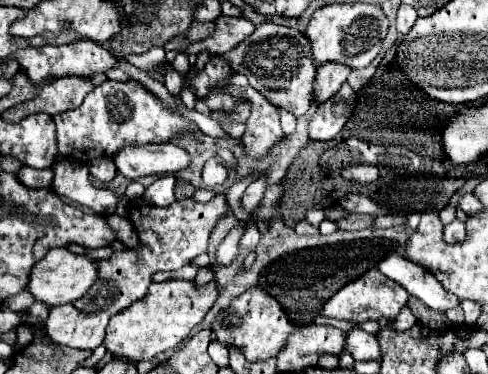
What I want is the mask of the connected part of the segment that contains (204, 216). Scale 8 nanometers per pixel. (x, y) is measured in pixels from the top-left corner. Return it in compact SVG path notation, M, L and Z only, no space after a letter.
M145 198L129 200L127 214L139 234L139 246L127 248L121 252L113 252L111 258L101 260L99 266L99 280L93 284L93 288L81 296L79 300L59 306L57 312L49 312L49 318L45 320L45 334L49 340L61 346L79 348L79 350L95 350L103 338L109 318L115 312L121 312L131 302L145 296L151 276L159 270L177 270L185 264L189 264L191 258L205 254L209 246L209 234L213 224L227 212L223 198L213 198L205 204L187 200L177 200L175 204L167 208L157 208Z

